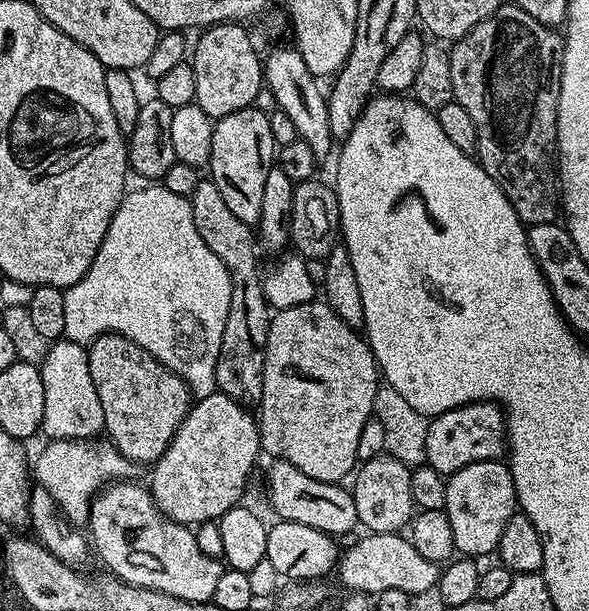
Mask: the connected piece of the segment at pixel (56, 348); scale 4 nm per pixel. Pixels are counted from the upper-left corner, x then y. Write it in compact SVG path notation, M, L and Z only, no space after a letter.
M68 340L54 341L40 362L39 369L43 380L41 430L46 434L46 439L96 439L104 431L105 421L103 404L99 404L99 392L95 392L95 384L91 380L88 349Z

